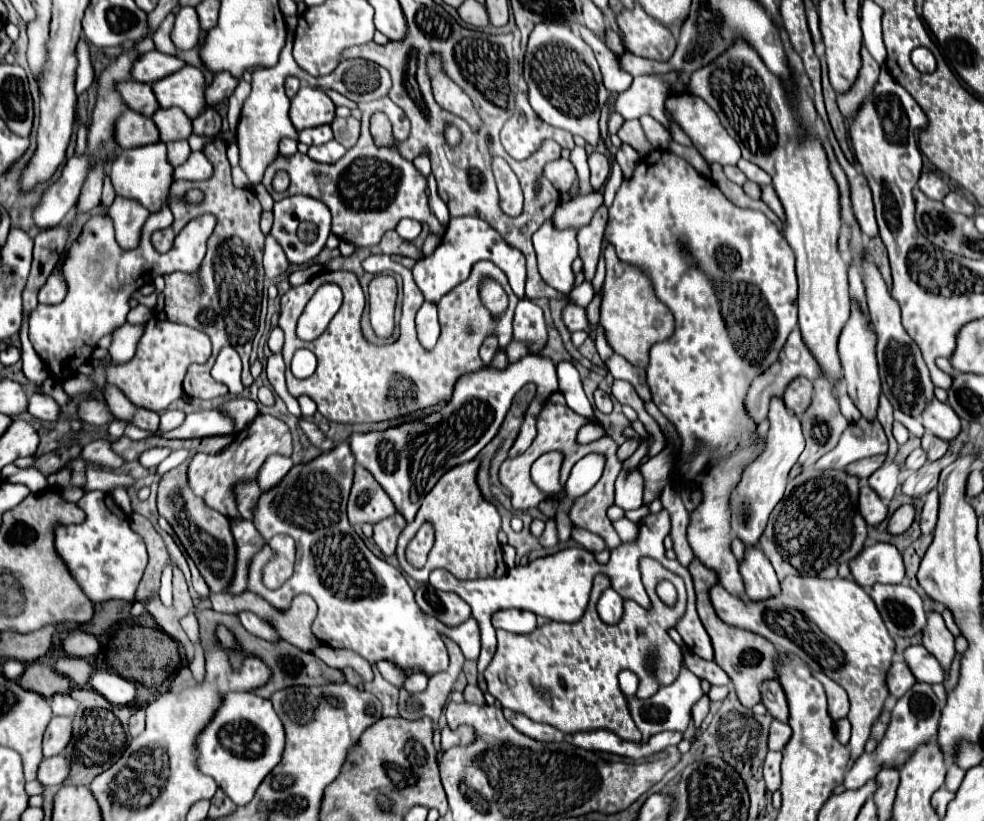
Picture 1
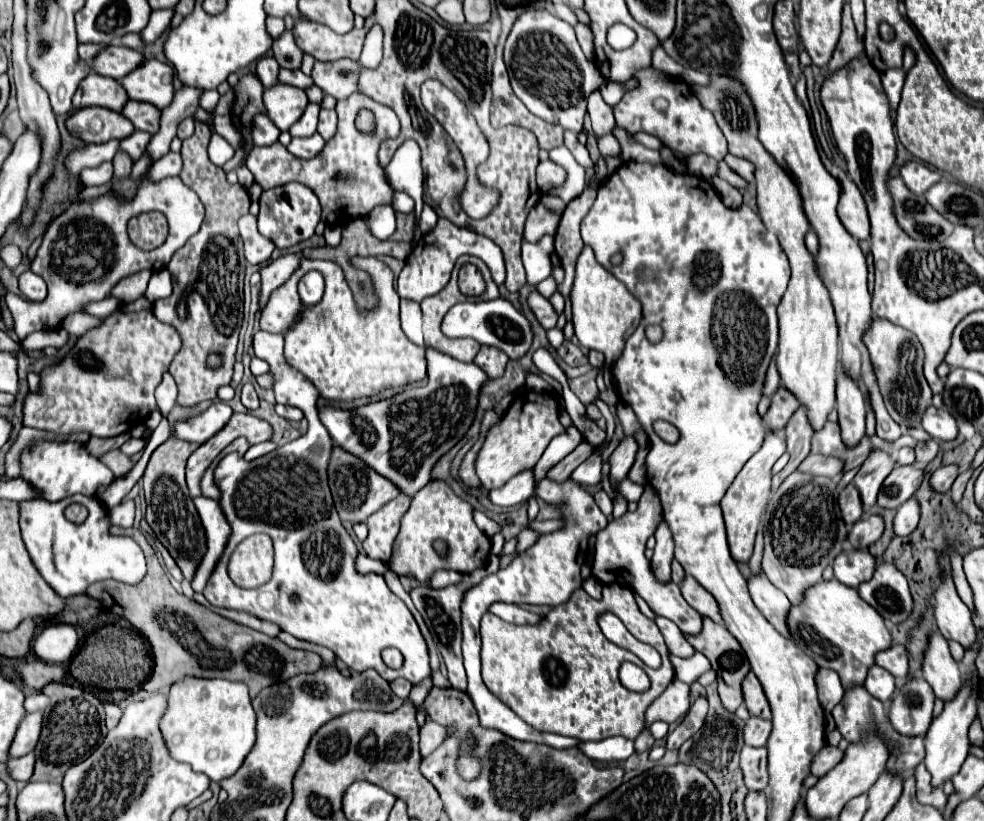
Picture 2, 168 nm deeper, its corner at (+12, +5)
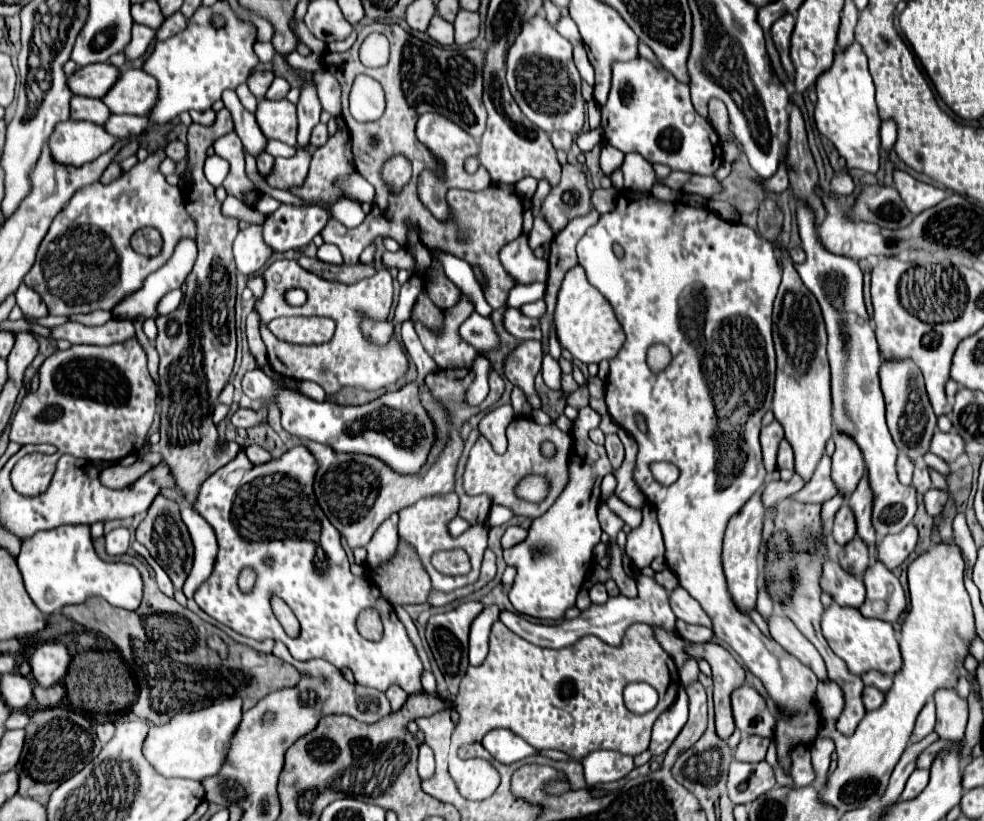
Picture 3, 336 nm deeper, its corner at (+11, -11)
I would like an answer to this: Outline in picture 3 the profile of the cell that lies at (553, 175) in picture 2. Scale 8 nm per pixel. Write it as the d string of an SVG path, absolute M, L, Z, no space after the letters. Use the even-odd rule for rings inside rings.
M564 164L560 184L550 190L542 204L542 216L552 232L558 234L570 220L586 216L592 210L590 196L586 174L574 164Z

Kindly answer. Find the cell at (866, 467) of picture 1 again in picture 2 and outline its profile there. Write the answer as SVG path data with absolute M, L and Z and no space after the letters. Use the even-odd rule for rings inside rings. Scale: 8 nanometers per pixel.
M807 456L799 470L803 472L809 472L809 474L817 474L817 476L829 476L829 478L835 478L835 476L843 476L843 462L839 458L825 458L825 456Z

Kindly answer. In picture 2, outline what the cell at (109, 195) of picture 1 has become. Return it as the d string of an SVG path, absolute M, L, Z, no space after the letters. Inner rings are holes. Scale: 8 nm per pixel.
M105 162L97 168L85 168L79 176L83 186L103 186L113 178L113 164Z

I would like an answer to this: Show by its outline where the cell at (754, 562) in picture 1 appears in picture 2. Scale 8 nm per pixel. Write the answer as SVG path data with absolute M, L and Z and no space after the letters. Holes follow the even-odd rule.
M751 574L751 578L747 580L747 588L753 604L767 618L767 622L773 624L777 632L789 636L785 628L785 616L789 612L791 602L769 582L765 574Z

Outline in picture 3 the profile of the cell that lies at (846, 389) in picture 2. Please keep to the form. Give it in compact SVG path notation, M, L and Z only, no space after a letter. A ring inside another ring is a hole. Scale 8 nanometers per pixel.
M838 432L832 436L836 442L836 450L832 454L832 482L844 498L850 498L850 494L856 490L860 478L864 476L864 464L862 464L862 452L858 452L858 446L854 440L848 440L850 436L838 436Z

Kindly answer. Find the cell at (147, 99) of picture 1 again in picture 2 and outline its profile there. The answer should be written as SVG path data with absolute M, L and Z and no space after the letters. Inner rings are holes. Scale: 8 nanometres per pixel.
M91 72L79 84L79 88L73 96L73 106L77 110L87 108L87 106L103 106L103 108L121 112L123 106L127 104L127 100L129 100L129 96L127 96L127 92L119 80L105 78L101 74Z

